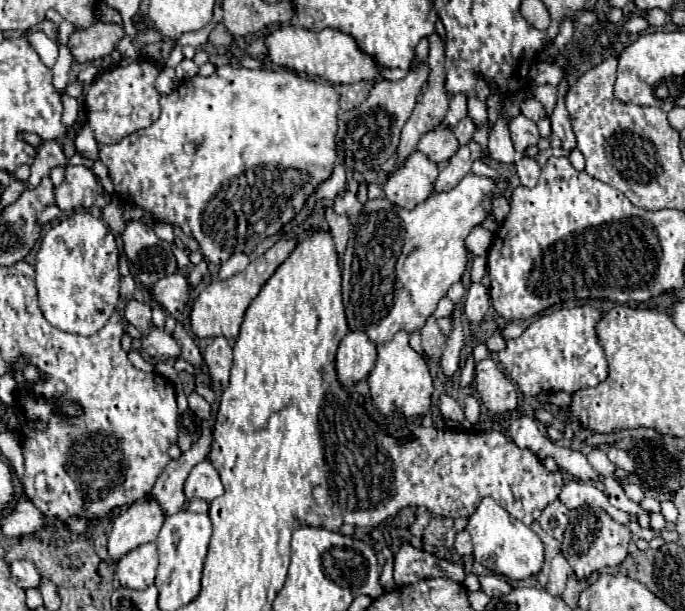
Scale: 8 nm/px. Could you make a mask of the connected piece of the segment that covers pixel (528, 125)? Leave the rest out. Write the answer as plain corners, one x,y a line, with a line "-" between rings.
522,114
510,122
510,136
512,136
516,152
520,152
520,154
524,154
524,150
528,146
536,146
538,138
540,138
538,126

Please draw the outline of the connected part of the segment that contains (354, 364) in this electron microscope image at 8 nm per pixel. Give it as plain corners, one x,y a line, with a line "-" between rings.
348,332
336,352
336,372
342,386
364,380
374,368
376,346
362,332

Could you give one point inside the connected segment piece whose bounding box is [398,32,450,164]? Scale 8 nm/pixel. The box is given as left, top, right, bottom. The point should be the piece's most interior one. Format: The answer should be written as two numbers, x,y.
432,104

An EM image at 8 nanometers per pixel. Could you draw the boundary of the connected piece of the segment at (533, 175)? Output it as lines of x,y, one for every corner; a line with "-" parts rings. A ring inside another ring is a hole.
522,156
518,162
516,162
516,170
518,170
518,176
520,176
520,182
522,186
534,186
538,182
538,176
540,176
540,166
536,164
534,158
530,156

